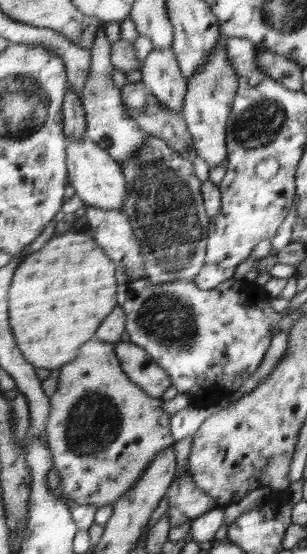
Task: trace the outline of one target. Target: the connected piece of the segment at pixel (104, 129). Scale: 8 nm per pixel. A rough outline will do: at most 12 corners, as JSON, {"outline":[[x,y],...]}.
{"outline":[[103,27],[90,48],[80,101],[85,135],[128,162],[148,133],[124,109],[112,83]]}

